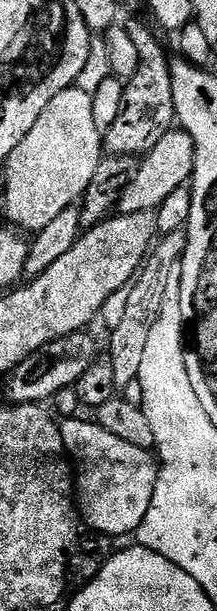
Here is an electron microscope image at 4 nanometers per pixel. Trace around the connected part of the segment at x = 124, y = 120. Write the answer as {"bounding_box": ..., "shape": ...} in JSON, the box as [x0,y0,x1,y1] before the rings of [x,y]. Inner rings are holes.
{"bounding_box":[103,21,175,156],"shape":[[[126,21],[124,28],[127,36],[131,36],[135,48],[141,53],[141,63],[135,72],[135,76],[131,76],[125,82],[123,104],[119,108],[119,116],[116,117],[115,124],[111,124],[111,128],[104,131],[103,146],[110,155],[132,154],[134,156],[144,156],[149,153],[151,148],[155,148],[155,144],[159,144],[159,140],[163,140],[165,133],[174,129],[175,126],[173,93],[171,92],[171,72],[169,71],[171,58],[170,55],[165,55],[165,50],[161,47],[160,40],[143,23]]]}

